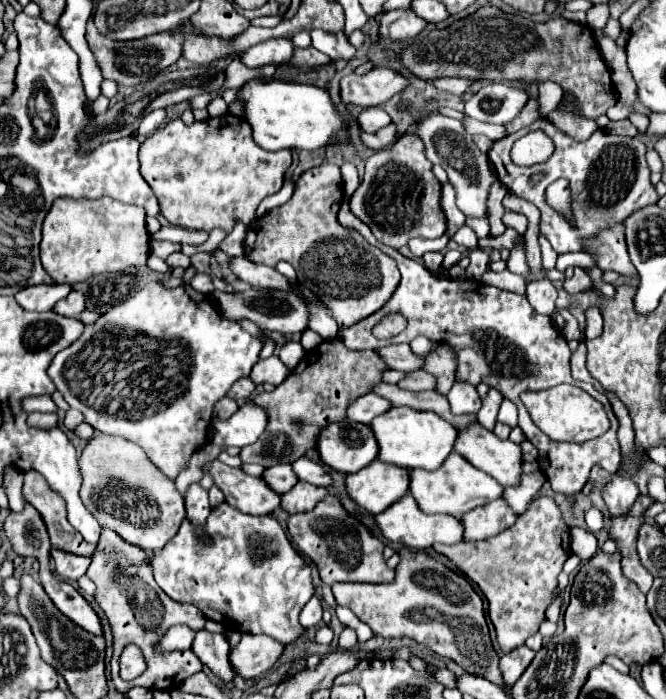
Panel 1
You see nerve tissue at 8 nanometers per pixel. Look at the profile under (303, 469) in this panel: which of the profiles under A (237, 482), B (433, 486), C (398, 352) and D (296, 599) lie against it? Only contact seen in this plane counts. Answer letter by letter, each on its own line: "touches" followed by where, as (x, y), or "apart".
A: apart
B: apart
C: apart
D: apart

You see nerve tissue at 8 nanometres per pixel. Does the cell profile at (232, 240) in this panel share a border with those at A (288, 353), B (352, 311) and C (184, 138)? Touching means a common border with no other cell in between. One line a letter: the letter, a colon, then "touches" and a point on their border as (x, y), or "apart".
A: apart
B: touches (245, 239)
C: touches (235, 222)

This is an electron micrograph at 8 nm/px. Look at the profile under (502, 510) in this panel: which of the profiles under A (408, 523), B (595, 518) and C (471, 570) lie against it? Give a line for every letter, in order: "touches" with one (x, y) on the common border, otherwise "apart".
A: touches (462, 527)
B: apart
C: touches (494, 535)

